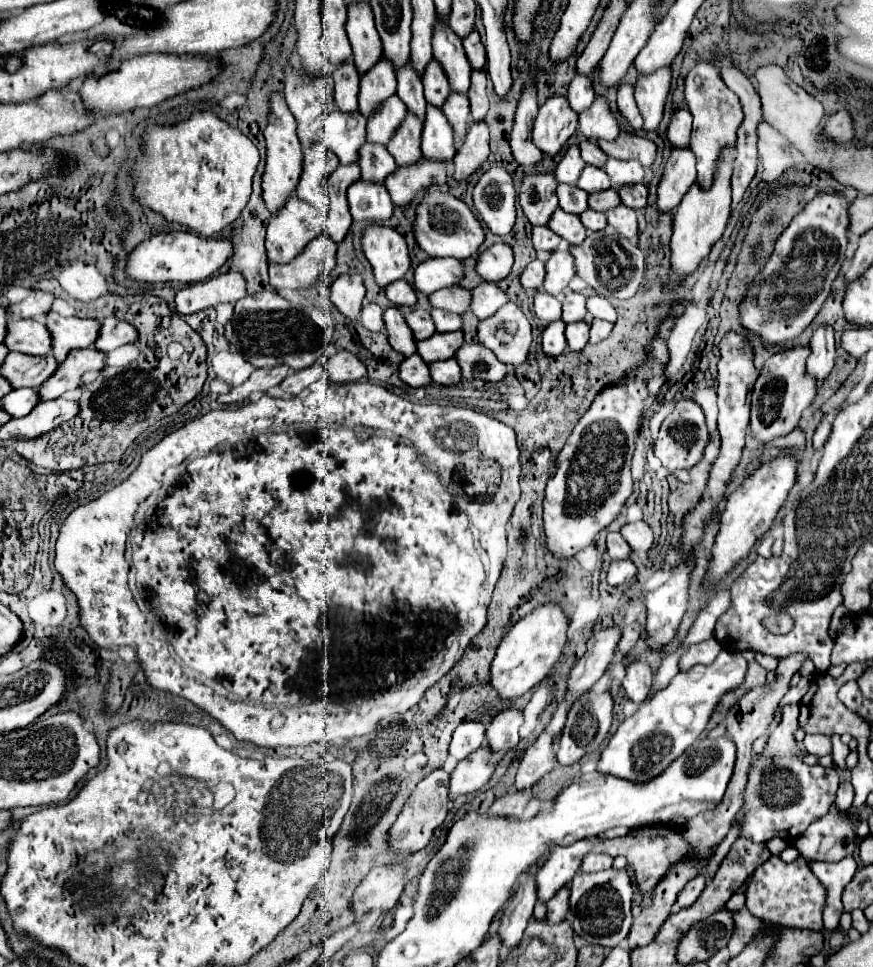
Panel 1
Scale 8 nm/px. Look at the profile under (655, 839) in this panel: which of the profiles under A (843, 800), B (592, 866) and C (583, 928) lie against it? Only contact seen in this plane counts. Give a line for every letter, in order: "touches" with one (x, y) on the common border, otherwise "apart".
A: apart
B: touches (605, 853)
C: touches (633, 879)

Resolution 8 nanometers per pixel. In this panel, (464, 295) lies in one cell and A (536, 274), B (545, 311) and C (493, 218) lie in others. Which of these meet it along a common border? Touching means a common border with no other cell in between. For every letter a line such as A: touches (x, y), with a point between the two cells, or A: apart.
A: apart
B: apart
C: apart

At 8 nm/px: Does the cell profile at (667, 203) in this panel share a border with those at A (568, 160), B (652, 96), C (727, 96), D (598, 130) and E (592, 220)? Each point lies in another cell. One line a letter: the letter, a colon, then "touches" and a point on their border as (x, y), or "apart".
A: apart
B: apart
C: touches (695, 163)
D: apart
E: apart

